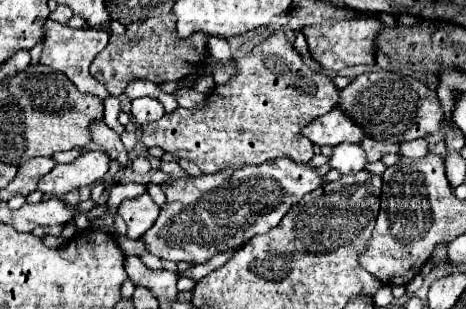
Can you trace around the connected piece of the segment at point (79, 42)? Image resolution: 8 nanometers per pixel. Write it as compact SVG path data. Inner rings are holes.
M52 19L46 21L46 37L44 37L44 49L42 49L42 57L40 57L40 63L64 73L82 93L92 93L96 97L100 97L102 101L108 99L108 91L104 89L96 89L98 87L98 81L90 75L88 67L92 63L92 59L96 57L96 53L100 53L104 49L104 31L96 31L96 29L80 29L80 31L72 31L70 33L70 27L68 25L62 25L60 29L60 41L56 41L56 31L54 31L54 23Z

